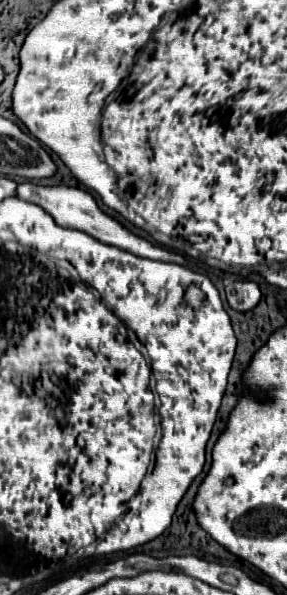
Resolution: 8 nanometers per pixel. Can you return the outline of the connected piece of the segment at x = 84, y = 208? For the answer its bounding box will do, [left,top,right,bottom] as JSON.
[17,182,187,264]

